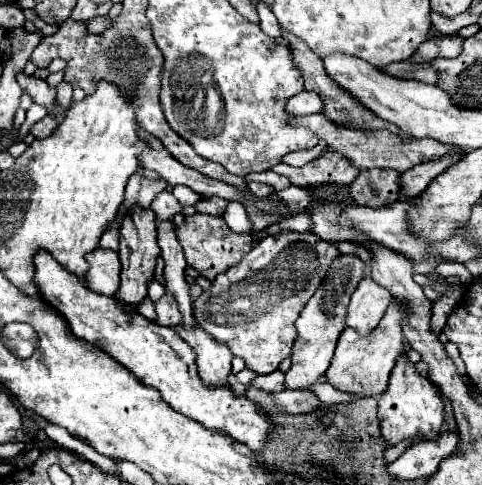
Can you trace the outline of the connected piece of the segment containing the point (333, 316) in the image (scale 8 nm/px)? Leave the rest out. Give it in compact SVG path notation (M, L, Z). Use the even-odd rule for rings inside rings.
M338 255L334 259L330 271L322 279L322 285L316 289L316 293L310 297L306 307L302 309L300 317L296 319L296 329L298 329L298 339L292 347L292 367L286 373L286 389L310 389L310 385L324 381L324 373L330 365L330 359L336 349L336 341L342 333L344 319L346 319L346 309L348 309L348 299L354 293L354 287L364 277L364 261L360 261L354 255Z

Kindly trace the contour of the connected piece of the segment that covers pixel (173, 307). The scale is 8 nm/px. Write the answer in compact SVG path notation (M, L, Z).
M168 291L156 303L156 313L158 313L158 323L164 327L174 327L182 321L182 313L178 311L178 303L174 303L174 295L168 295Z

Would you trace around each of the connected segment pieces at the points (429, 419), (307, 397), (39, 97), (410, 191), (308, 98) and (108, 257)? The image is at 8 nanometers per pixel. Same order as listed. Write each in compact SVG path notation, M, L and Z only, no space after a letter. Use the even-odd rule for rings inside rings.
M402 355L390 373L390 385L378 399L378 419L380 431L388 445L396 445L402 439L416 439L416 435L424 435L426 439L436 439L440 435L440 427L444 423L444 403L436 385L426 379L426 375L418 373L414 363Z
M282 391L282 393L270 393L270 395L274 403L282 407L286 413L308 415L322 409L320 399L310 391Z
M20 71L16 75L16 81L20 83L20 87L42 107L46 107L46 111L52 111L54 101L56 101L56 89L50 87L44 79L38 79L34 75L26 75L24 71Z
M444 157L440 161L432 161L432 163L420 163L412 169L408 169L406 173L400 175L400 193L406 195L408 199L418 197L428 183L438 177L442 171L446 171L450 165L454 165L456 161L452 157Z
M302 91L296 97L292 97L286 103L286 111L290 115L312 115L312 113L322 113L322 97L310 93L310 91Z
M96 249L92 251L86 261L90 263L88 273L84 275L86 287L100 295L114 295L120 285L120 263L118 253L112 249Z

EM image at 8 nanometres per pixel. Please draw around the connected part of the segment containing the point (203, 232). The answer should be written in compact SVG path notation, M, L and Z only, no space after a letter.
M194 213L188 217L188 223L178 227L178 241L184 247L186 263L194 267L200 277L206 277L208 281L214 281L218 273L224 273L226 269L234 267L236 263L242 261L242 257L252 249L252 233L232 233L226 225L226 221L218 215L202 215Z

